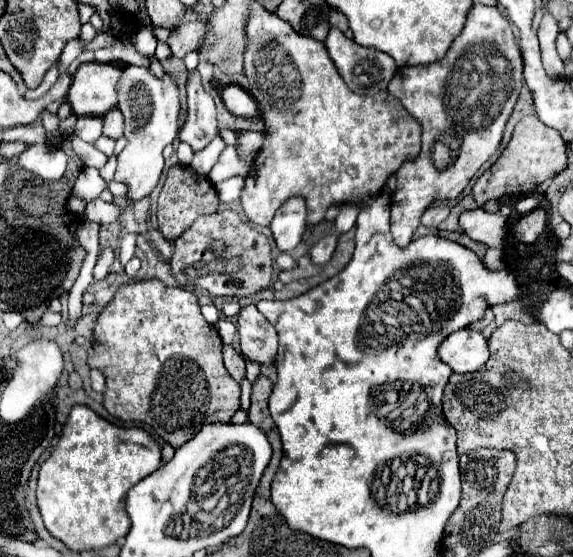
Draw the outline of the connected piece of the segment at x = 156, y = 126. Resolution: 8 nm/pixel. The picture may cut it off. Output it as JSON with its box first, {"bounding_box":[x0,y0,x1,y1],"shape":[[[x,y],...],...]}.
{"bounding_box":[115,66,181,202],"shape":[[[125,66],[119,78],[119,102],[117,108],[125,118],[125,140],[127,146],[117,156],[115,180],[127,186],[127,198],[131,202],[147,198],[157,186],[163,172],[163,148],[177,138],[181,130],[181,96],[179,84],[171,74],[163,78],[153,76],[145,66]]]}

